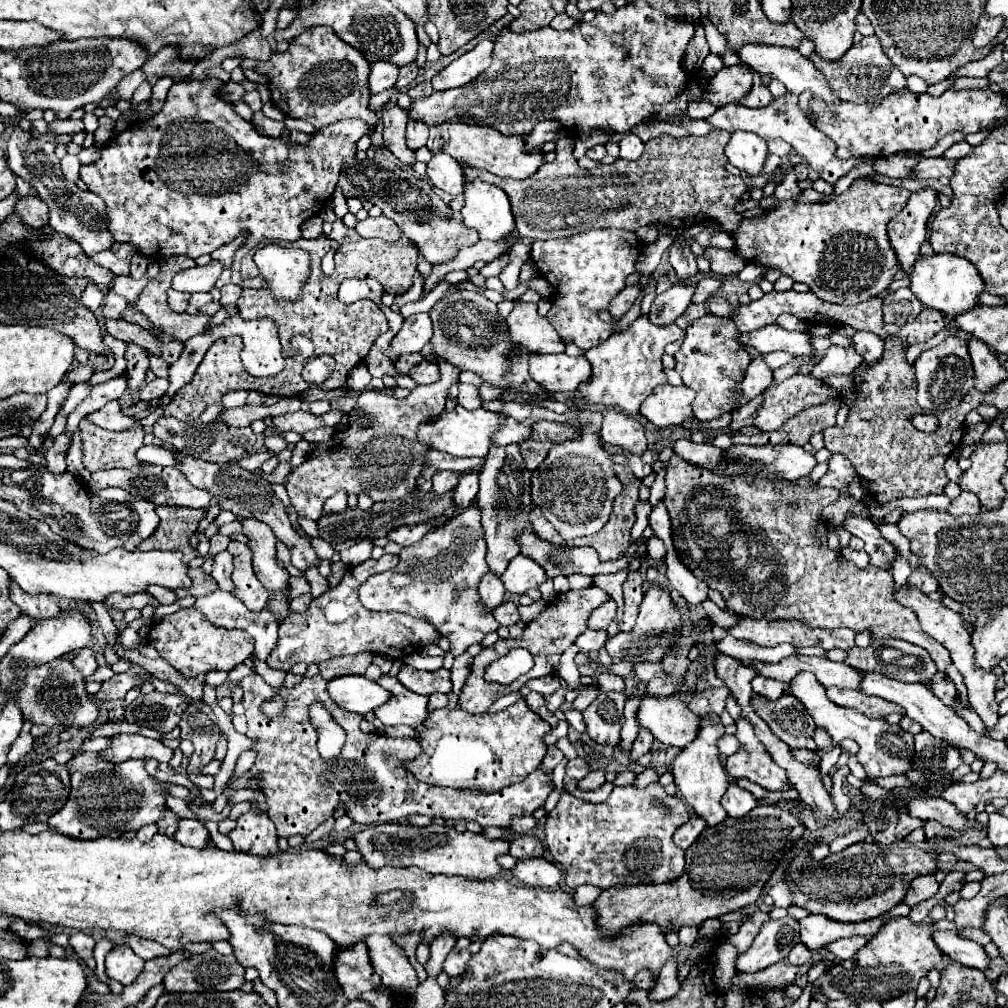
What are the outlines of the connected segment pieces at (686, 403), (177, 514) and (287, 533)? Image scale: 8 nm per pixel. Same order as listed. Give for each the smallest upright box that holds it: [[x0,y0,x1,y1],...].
[[639,383,697,427],[137,505,205,563],[179,455,319,571]]

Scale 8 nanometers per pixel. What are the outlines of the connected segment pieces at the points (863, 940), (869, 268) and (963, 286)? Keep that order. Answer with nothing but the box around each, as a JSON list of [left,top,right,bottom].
[[827,935,871,959],[733,177,911,305],[909,253,985,319]]

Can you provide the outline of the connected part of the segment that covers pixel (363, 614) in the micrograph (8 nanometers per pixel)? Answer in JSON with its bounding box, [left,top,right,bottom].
[267,553,441,671]

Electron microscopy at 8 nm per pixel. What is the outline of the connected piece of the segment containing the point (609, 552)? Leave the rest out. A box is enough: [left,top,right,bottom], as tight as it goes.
[569,465,639,561]

